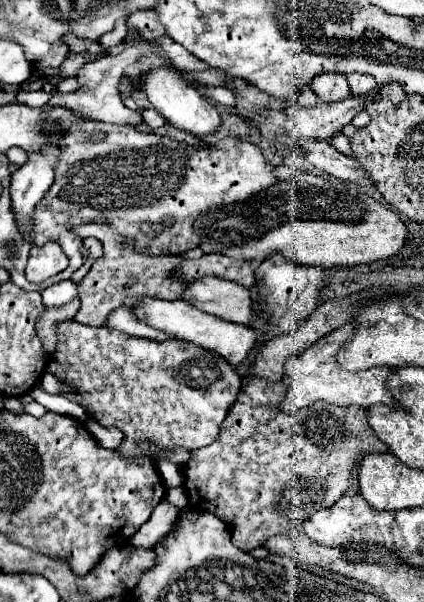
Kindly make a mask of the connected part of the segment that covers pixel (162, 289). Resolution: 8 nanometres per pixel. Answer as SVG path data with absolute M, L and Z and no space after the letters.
M91 223L75 229L77 235L91 235L101 241L103 245L103 255L97 257L89 269L89 273L79 281L79 299L81 299L81 309L75 315L75 321L83 325L105 325L107 315L115 311L121 305L135 307L139 305L145 297L153 299L181 299L185 291L185 283L173 277L173 271L177 271L181 263L181 255L145 255L141 253L131 239L125 239L117 229L111 225L107 227L105 223Z

